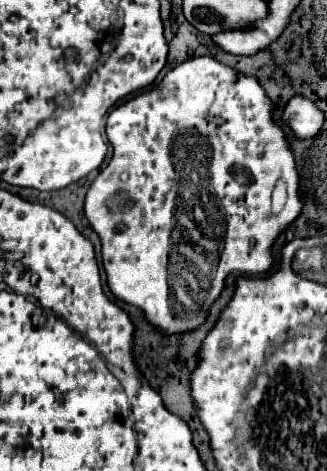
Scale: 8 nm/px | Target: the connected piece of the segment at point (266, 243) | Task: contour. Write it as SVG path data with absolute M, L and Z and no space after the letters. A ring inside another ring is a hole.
M201 56L201 58L191 58L191 60L175 66L173 70L169 70L165 74L165 78L159 84L155 84L153 88L147 88L147 90L139 92L137 96L125 100L123 104L117 106L117 110L113 110L109 114L107 138L113 144L113 158L107 164L107 168L101 170L101 174L91 182L87 196L85 196L83 212L85 212L91 228L101 238L103 266L107 272L109 290L113 292L113 296L117 300L123 300L127 304L137 306L139 310L143 310L147 322L151 326L155 326L163 336L173 336L173 334L183 336L183 334L191 332L195 326L205 324L207 312L209 312L211 304L215 302L215 298L219 296L219 292L223 290L225 278L229 274L253 276L253 274L263 274L263 272L271 270L271 266L273 266L271 246L273 246L275 238L281 234L281 230L285 230L291 222L297 220L297 214L301 214L303 202L299 196L299 172L295 168L295 156L293 156L293 150L289 148L287 134L283 132L283 128L273 118L273 110L275 110L275 102L269 100L269 96L265 94L263 86L259 84L259 80L255 76L245 76L245 74L217 62L215 58ZM279 178L283 178L287 182L287 194L289 196L287 196L285 208L279 214L273 214L271 212L271 192L273 192L275 182ZM197 190L199 190L199 194L209 194L209 196L213 194L213 198L197 198ZM111 192L125 192L125 196L131 198L135 204L127 212L111 212L107 208Z

